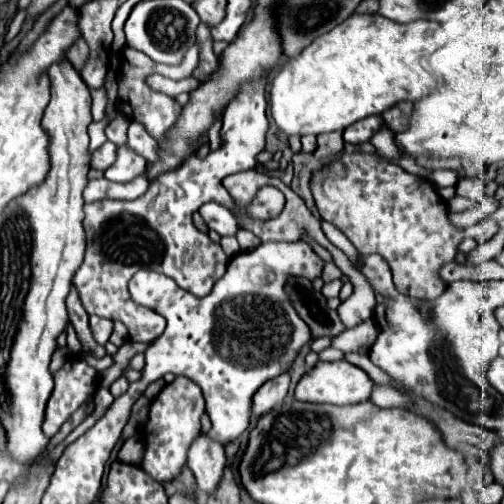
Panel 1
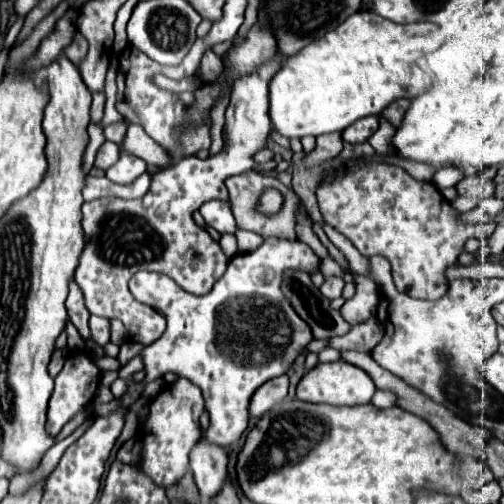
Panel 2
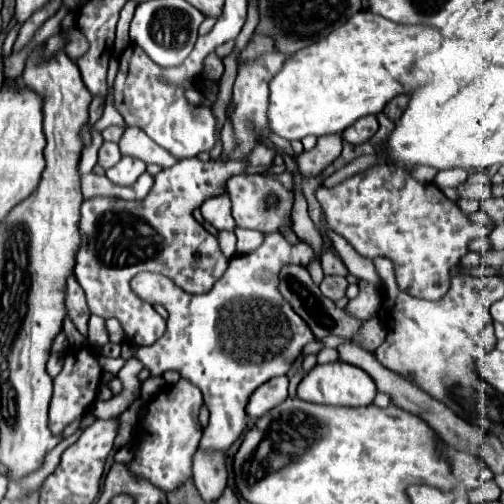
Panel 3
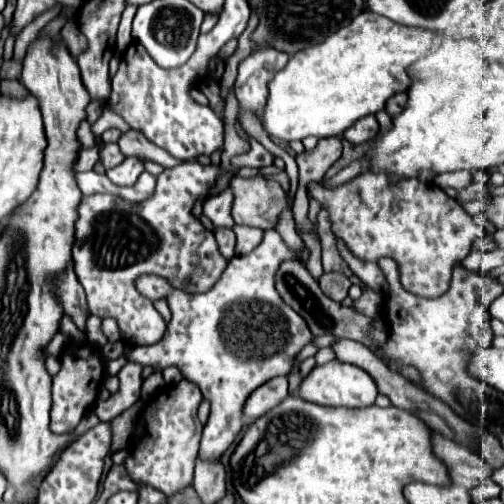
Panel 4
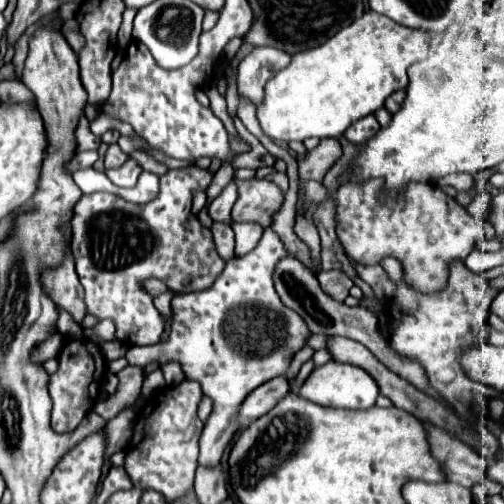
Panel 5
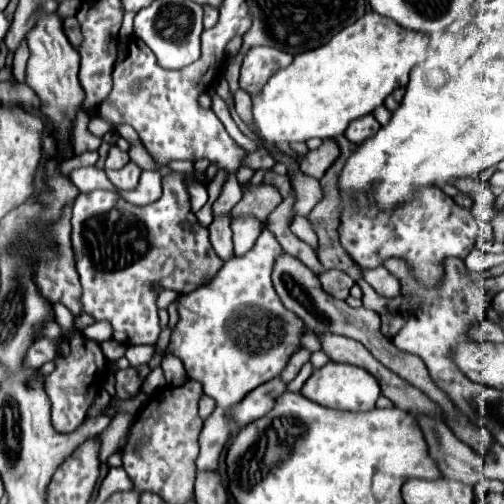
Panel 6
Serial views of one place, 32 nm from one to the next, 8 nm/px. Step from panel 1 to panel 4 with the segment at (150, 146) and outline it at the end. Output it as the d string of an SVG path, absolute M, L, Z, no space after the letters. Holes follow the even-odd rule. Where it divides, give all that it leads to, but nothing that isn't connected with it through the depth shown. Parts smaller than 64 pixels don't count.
M134 128L122 134L122 138L118 140L118 146L120 146L124 156L136 156L140 160L150 160L150 162L156 162L156 164L160 164L164 168L172 168L172 166L181 163L174 156L170 156L166 150L158 148L152 142L146 142L144 134L134 130Z

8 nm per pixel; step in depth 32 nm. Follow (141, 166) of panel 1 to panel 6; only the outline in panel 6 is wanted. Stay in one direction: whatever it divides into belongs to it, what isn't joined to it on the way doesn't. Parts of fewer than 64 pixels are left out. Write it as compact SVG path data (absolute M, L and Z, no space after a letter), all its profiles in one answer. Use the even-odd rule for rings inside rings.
M128 162L128 164L126 164L124 168L120 168L120 170L106 170L106 174L108 174L110 182L112 182L116 188L120 188L120 190L132 190L132 188L136 188L136 184L138 184L138 180L140 180L142 170L140 170L140 166L136 166L134 162Z

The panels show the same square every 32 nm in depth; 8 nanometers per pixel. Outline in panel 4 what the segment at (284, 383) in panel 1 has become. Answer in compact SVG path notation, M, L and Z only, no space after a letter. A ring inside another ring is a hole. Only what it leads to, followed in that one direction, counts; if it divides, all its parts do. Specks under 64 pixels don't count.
M278 376L256 388L244 406L244 418L246 422L254 422L260 416L264 416L268 410L272 410L276 404L280 404L288 396L288 378Z

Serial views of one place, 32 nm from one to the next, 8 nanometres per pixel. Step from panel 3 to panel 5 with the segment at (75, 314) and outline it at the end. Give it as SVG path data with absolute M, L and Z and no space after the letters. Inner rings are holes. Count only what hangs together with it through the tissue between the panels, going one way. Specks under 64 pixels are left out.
M68 252L64 264L54 270L46 270L42 274L44 290L54 298L54 302L64 308L76 324L82 326L82 320L86 316L86 304L84 304L84 288L76 276L74 260Z

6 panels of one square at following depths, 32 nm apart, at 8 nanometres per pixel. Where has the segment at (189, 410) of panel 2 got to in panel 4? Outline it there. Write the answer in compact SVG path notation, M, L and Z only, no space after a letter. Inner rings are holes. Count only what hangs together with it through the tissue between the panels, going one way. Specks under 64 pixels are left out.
M180 380L168 392L158 394L156 402L144 412L144 420L138 432L138 440L132 456L126 460L126 470L132 480L152 484L164 494L176 494L192 484L194 460L198 456L198 442L202 434L202 424L198 420L198 406L202 402L202 392L196 384Z

